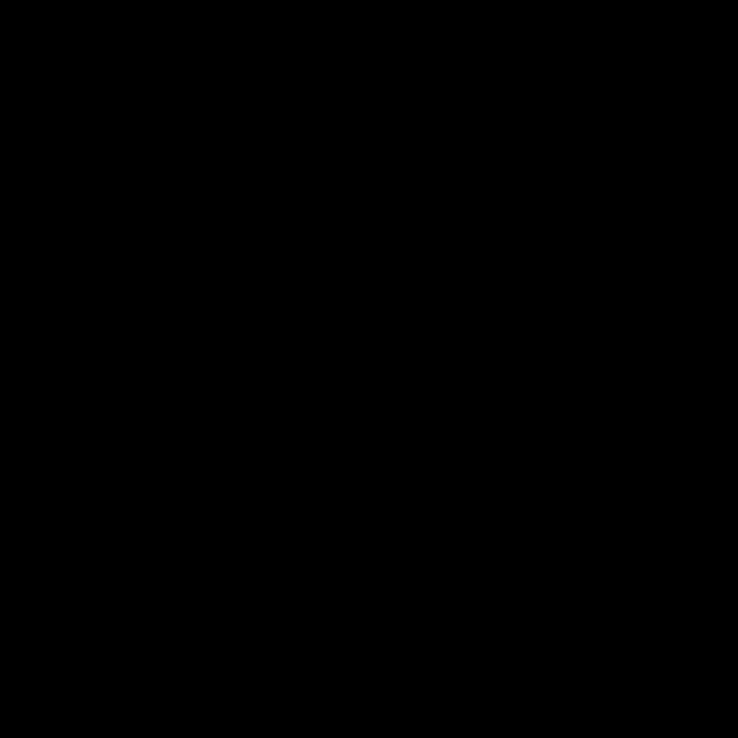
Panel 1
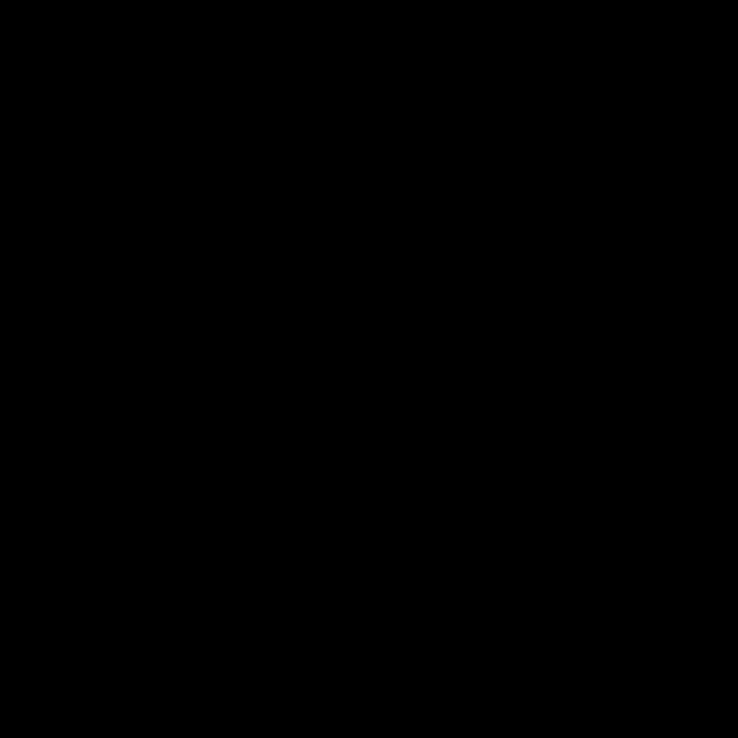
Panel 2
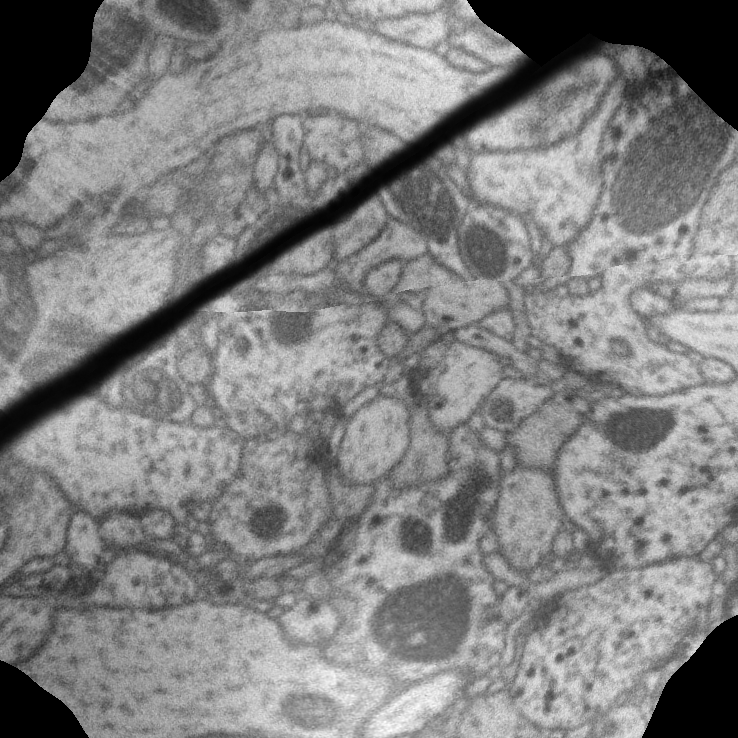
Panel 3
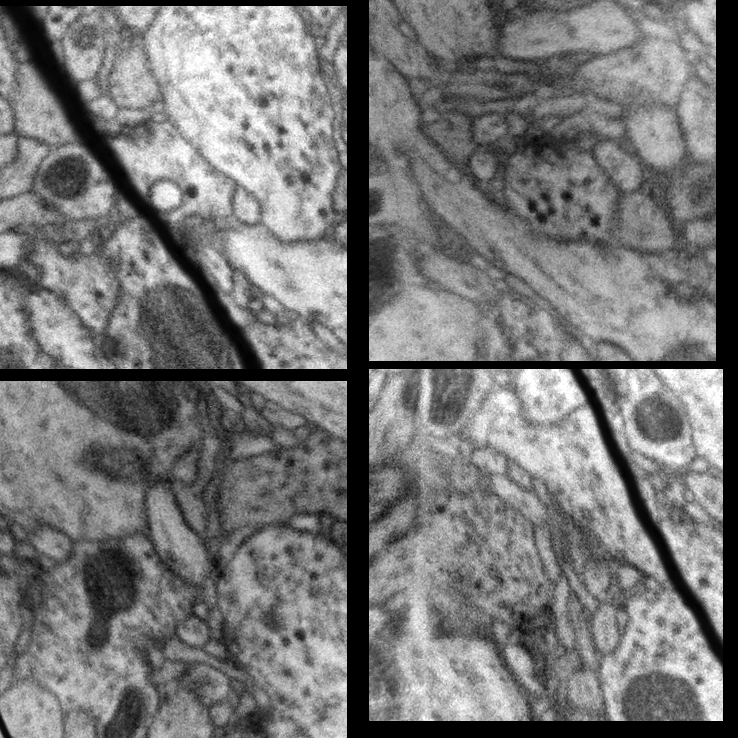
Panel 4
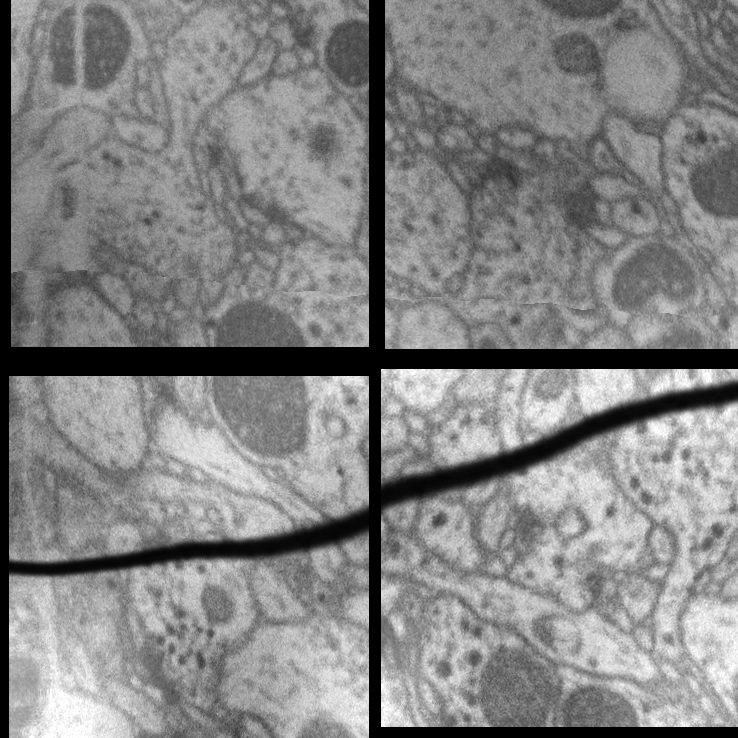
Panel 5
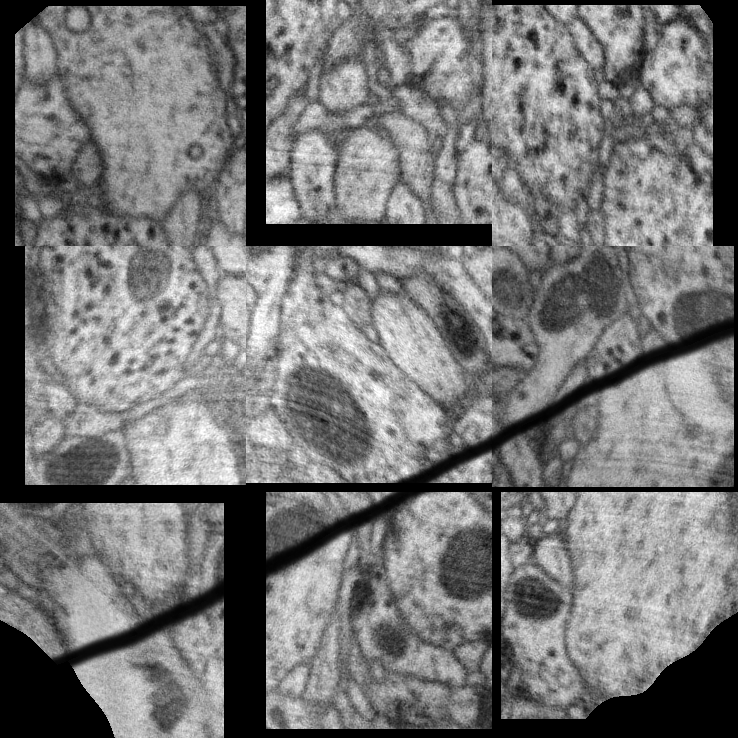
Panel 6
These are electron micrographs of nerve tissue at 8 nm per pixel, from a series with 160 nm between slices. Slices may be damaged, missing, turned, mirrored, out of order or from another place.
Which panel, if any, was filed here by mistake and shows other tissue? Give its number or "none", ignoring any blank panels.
none

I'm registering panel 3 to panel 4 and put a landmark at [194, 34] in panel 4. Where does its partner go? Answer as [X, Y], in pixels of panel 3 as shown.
[613, 474]

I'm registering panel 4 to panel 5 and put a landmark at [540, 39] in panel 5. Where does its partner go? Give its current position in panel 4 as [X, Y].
[94, 454]

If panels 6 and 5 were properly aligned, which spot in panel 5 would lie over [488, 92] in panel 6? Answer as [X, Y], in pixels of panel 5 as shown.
[596, 467]

